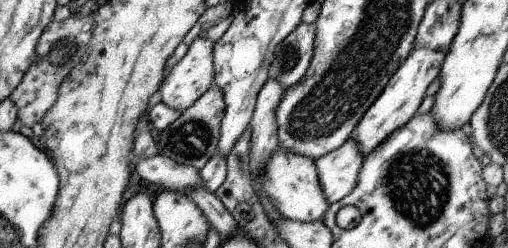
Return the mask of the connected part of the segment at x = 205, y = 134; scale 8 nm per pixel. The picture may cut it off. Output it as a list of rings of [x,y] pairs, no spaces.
[[[214,84],[192,107],[182,112],[165,131],[155,133],[160,154],[180,165],[194,167],[198,171],[202,170],[202,167],[205,167],[206,163],[212,159],[212,155],[216,155],[225,109],[224,93]]]

